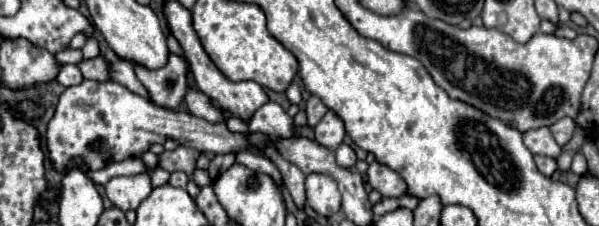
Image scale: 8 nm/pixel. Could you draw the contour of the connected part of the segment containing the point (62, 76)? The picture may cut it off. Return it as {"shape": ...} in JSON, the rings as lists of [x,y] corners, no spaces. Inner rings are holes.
{"shape":[[[62,64],[62,66],[60,66],[60,72],[56,74],[56,80],[58,80],[60,84],[64,84],[64,86],[76,86],[76,84],[80,84],[84,78],[82,78],[82,74],[80,74],[80,70],[78,70],[76,64]]]}

